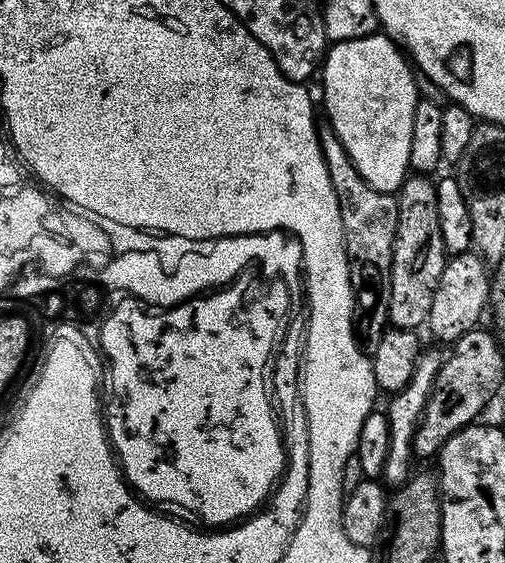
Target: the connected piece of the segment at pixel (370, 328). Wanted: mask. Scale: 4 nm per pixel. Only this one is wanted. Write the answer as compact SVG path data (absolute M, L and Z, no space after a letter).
M322 127L317 137L321 143L327 174L331 178L339 202L341 225L345 231L345 253L355 265L356 275L362 276L362 280L359 280L360 287L355 292L355 304L360 309L359 319L355 324L355 335L361 345L361 351L371 354L379 346L381 333L387 327L387 312L382 306L388 305L389 302L389 275L397 229L397 202L390 193L375 190L359 175L332 128Z

